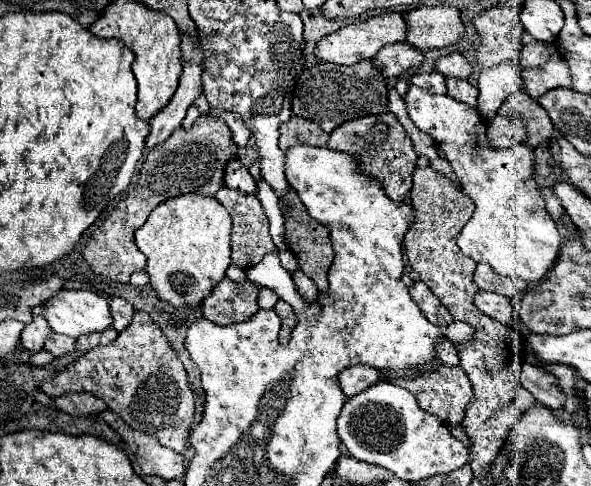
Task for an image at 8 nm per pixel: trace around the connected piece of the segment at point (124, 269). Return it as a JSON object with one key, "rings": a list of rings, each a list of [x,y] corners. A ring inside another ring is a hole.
{"rings":[[[199,116],[189,130],[175,130],[163,144],[147,154],[137,182],[127,192],[127,198],[117,202],[113,212],[89,238],[83,250],[83,258],[89,268],[95,274],[111,278],[115,282],[129,282],[129,276],[135,270],[145,270],[147,260],[139,252],[139,248],[135,248],[135,230],[141,228],[151,210],[169,196],[179,196],[185,192],[203,192],[207,196],[213,196],[223,186],[223,164],[235,154],[237,146],[231,140],[231,130],[227,128],[227,124],[223,124],[221,118]]]}

